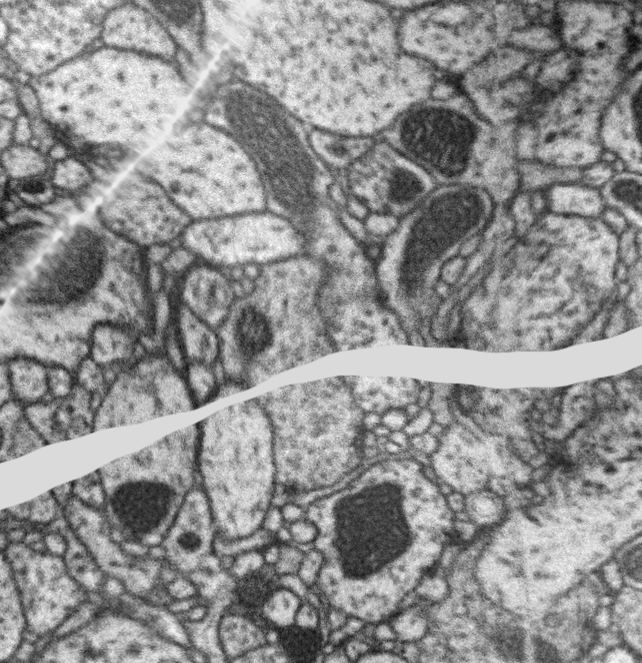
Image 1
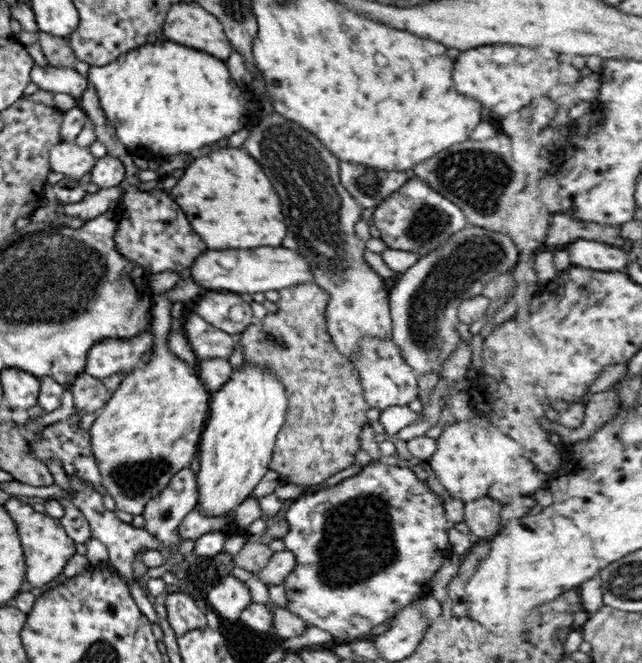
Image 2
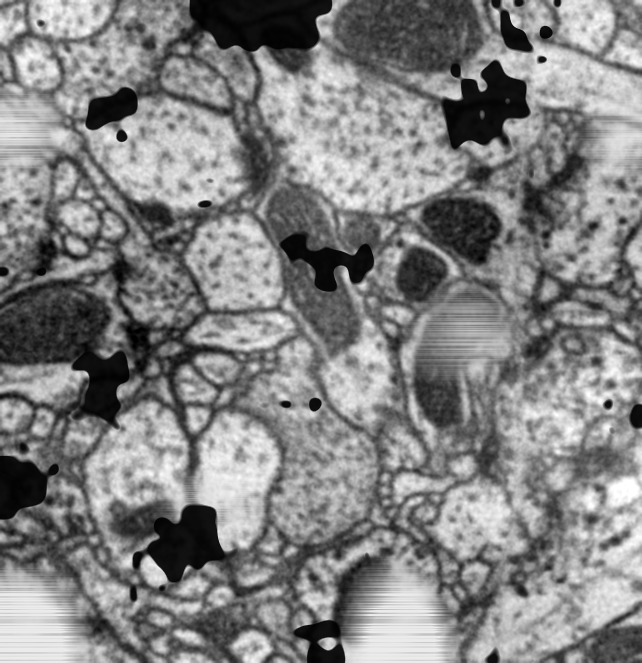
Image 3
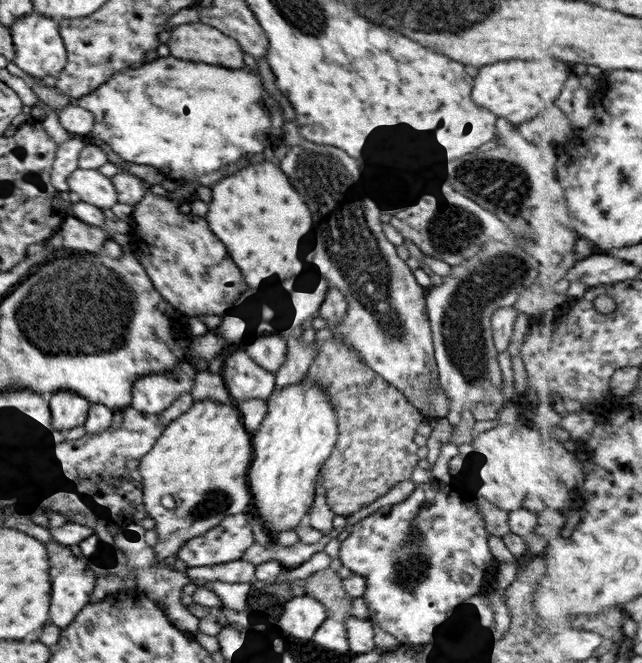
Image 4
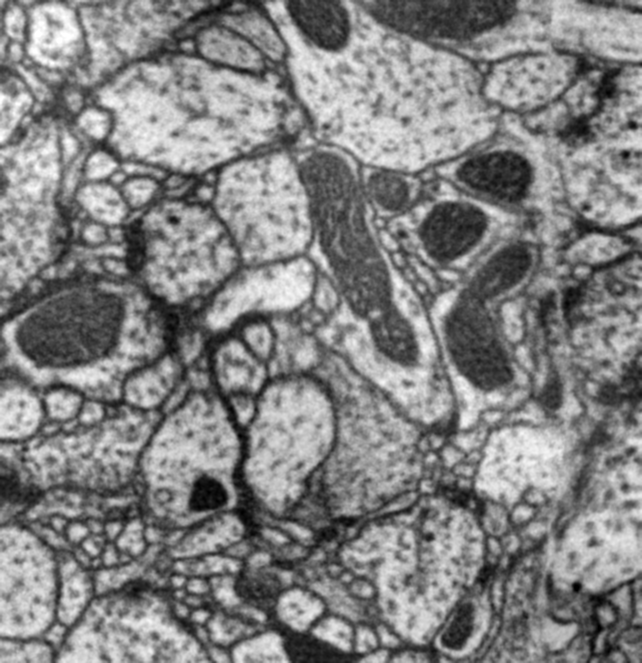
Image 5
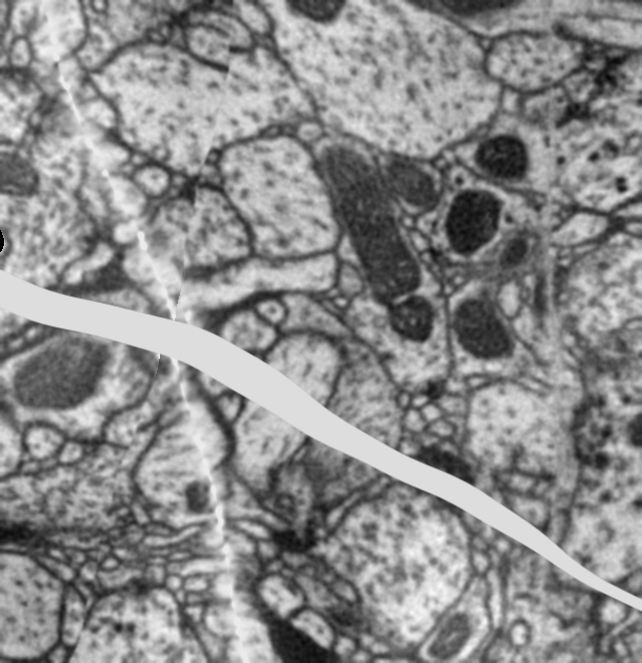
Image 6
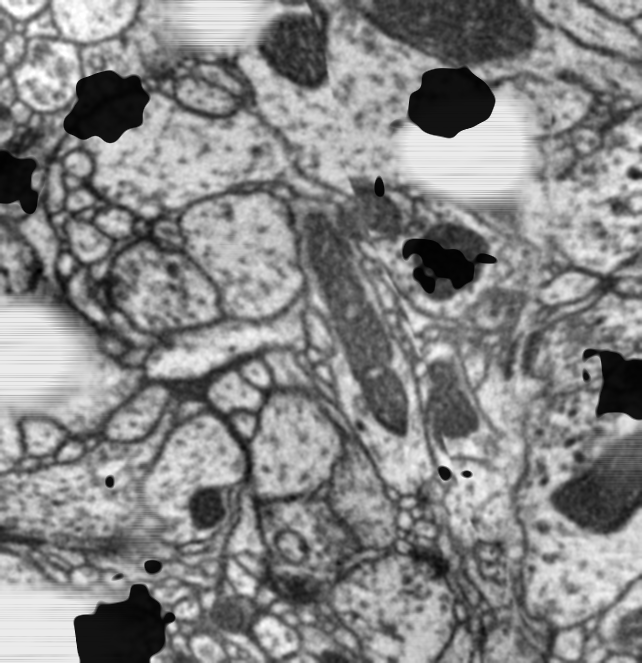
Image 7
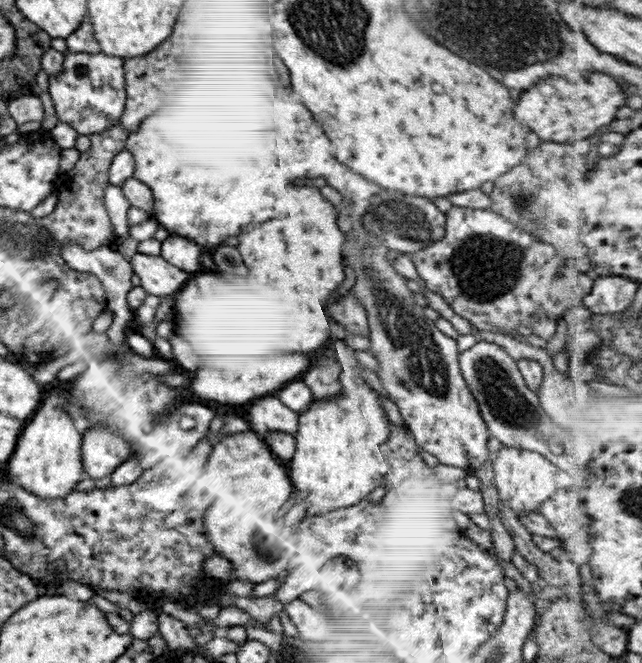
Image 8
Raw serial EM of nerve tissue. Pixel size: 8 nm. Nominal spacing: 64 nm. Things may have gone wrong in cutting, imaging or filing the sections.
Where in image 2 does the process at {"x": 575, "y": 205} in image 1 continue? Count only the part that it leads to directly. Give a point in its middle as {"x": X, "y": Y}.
{"x": 592, "y": 255}

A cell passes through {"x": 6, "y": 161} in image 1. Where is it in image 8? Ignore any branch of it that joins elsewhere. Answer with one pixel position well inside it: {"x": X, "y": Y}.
{"x": 158, "y": 278}

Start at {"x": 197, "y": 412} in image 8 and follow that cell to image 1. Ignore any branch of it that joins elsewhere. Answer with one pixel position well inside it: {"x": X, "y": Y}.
{"x": 107, "y": 344}

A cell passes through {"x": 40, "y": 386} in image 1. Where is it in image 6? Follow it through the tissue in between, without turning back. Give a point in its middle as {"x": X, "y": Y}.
{"x": 43, "y": 442}

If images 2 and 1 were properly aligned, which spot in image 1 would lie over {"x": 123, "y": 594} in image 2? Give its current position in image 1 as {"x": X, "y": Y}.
{"x": 150, "y": 631}

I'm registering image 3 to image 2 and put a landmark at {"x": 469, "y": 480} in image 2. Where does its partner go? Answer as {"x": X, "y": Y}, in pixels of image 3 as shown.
{"x": 466, "y": 544}

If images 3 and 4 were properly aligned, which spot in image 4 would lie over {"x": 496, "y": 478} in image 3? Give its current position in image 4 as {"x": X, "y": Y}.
{"x": 524, "y": 427}

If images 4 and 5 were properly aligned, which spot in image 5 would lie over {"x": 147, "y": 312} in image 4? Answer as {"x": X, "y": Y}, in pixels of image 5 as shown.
{"x": 140, "y": 314}

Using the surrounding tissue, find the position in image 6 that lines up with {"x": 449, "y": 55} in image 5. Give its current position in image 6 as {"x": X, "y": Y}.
{"x": 446, "y": 27}

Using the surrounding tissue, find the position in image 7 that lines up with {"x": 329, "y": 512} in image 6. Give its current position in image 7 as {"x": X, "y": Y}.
{"x": 333, "y": 562}

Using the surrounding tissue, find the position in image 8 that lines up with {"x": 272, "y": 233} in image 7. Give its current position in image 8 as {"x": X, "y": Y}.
{"x": 315, "y": 233}

